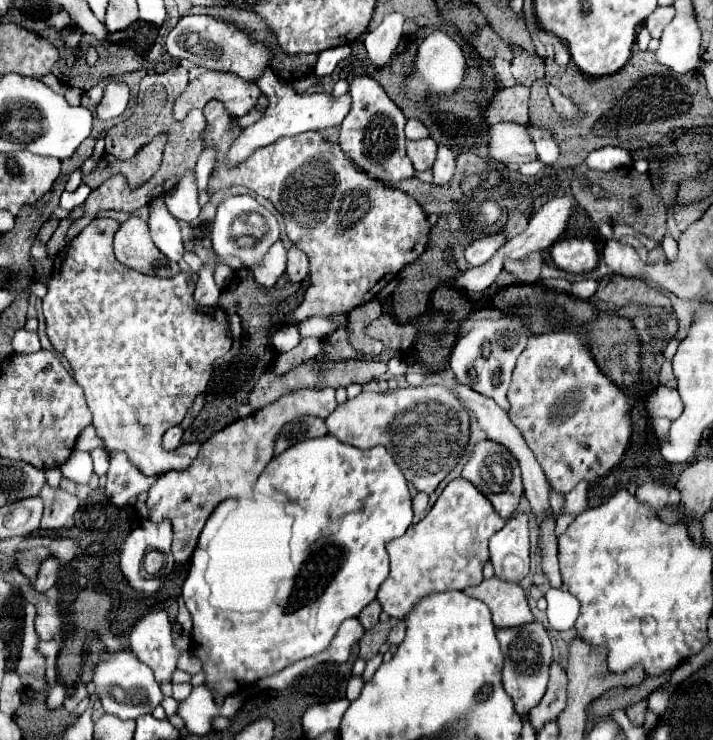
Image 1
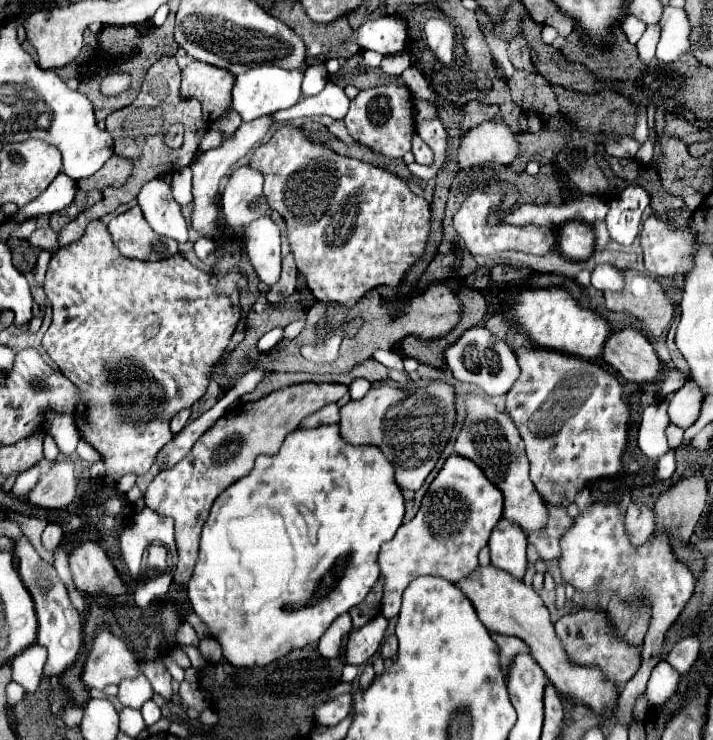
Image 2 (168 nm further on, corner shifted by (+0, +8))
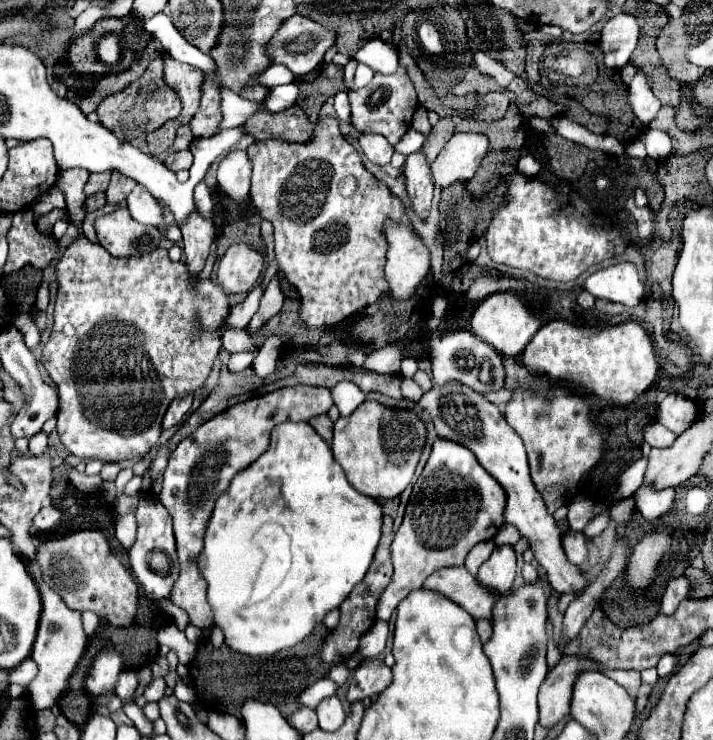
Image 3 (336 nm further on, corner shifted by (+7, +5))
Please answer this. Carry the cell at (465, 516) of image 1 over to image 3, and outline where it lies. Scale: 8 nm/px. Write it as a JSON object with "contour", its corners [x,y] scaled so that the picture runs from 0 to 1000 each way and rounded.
{"contour":[[[613,591],[596,634],[579,655],[565,707],[548,736],[554,774],[532,809],[529,836],[546,839],[560,812],[576,799],[590,796],[593,785],[613,769],[649,764],[655,747],[669,734],[697,723],[705,709],[705,691],[708,664],[669,626],[669,618],[655,604],[647,604],[647,599]]]}

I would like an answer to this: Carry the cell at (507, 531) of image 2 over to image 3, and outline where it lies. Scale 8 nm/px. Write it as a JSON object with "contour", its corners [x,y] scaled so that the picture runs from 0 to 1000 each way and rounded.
{"contour":[[[703,736],[703,739],[694,739],[689,753],[672,766],[669,788],[675,788],[680,796],[708,804],[717,799],[722,772],[725,772],[725,761],[722,761],[719,739]]]}

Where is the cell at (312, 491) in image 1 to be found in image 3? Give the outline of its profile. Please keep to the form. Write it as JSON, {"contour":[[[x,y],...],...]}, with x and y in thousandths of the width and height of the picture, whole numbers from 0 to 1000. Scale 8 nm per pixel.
{"contour":[[[403,569],[403,572],[388,574],[380,585],[377,607],[358,626],[352,626],[352,631],[332,639],[330,647],[324,650],[321,664],[313,666],[310,674],[304,674],[296,707],[293,707],[290,720],[288,720],[288,742],[279,753],[279,769],[293,788],[290,809],[299,820],[302,845],[307,845],[316,855],[316,869],[332,882],[341,882],[349,888],[369,888],[369,885],[386,885],[388,880],[405,877],[405,874],[417,872],[419,866],[425,866],[442,850],[442,845],[453,839],[456,828],[461,823],[475,820],[478,812],[492,801],[492,796],[504,785],[509,785],[509,780],[512,780],[512,774],[523,758],[532,726],[534,726],[534,701],[537,701],[537,691],[534,691],[532,680],[526,674],[504,666],[487,650],[484,636],[478,634],[478,628],[464,615],[464,604],[439,582],[439,577],[433,572]]]}

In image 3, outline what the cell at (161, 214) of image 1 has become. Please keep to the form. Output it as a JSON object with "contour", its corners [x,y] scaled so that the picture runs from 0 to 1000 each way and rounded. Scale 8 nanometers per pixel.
{"contour":[[[192,250],[178,266],[178,277],[181,277],[181,288],[189,299],[195,299],[201,304],[215,304],[215,307],[229,301],[226,277],[203,253]]]}

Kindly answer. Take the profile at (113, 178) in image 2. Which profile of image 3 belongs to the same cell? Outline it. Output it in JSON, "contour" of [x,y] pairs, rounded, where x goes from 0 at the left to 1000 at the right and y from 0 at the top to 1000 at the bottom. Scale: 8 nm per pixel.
{"contour":[[[147,231],[147,234],[130,234],[130,236],[125,239],[116,261],[125,266],[125,264],[133,264],[136,258],[147,258],[150,250],[153,250],[153,239],[156,239],[153,231]]]}

